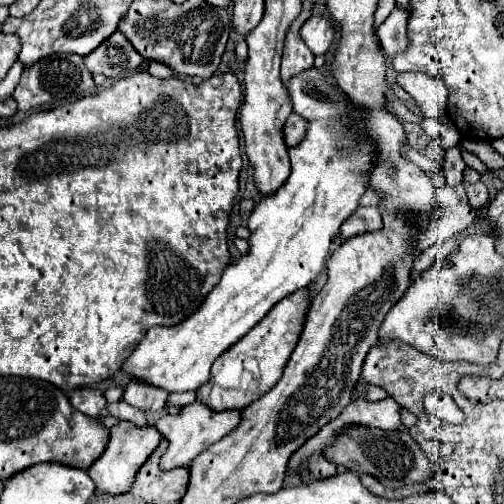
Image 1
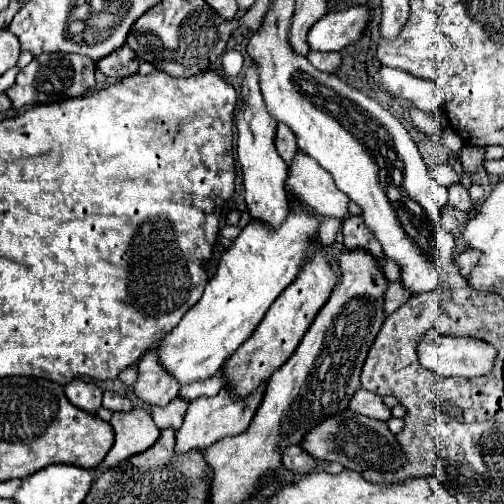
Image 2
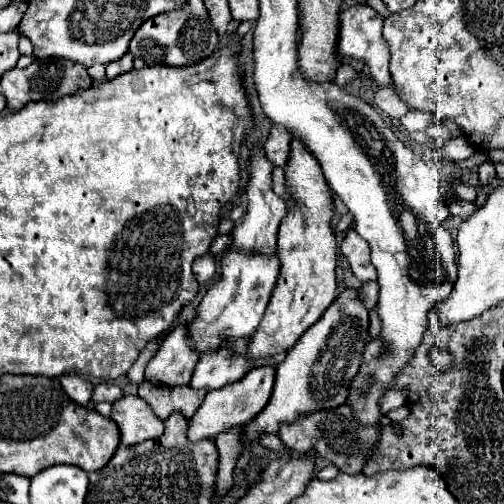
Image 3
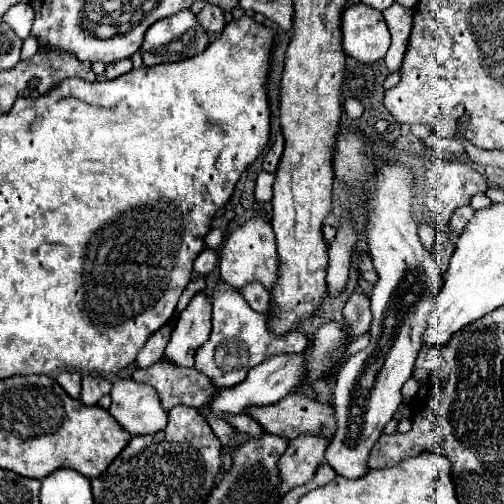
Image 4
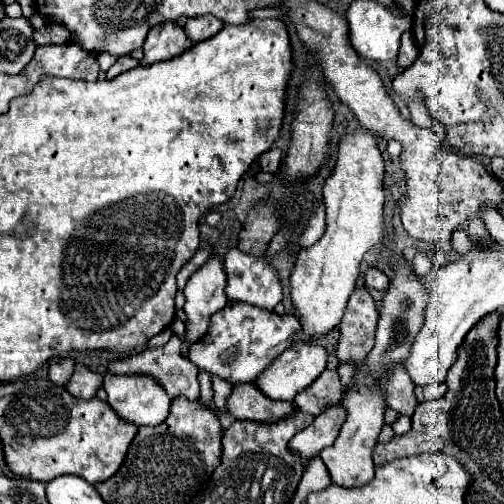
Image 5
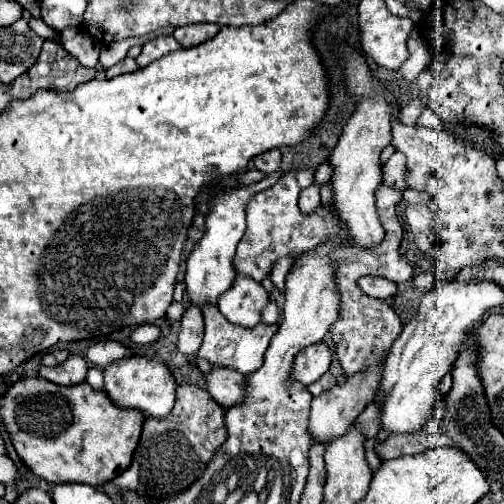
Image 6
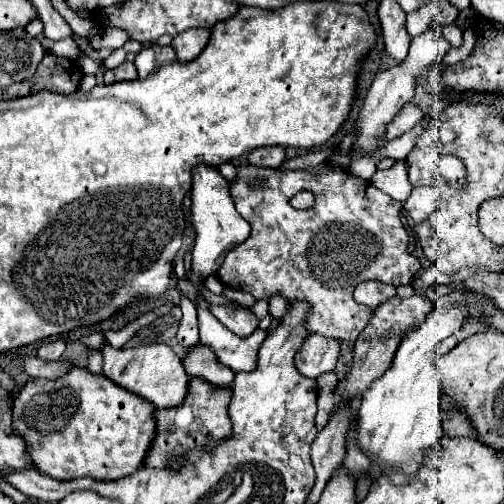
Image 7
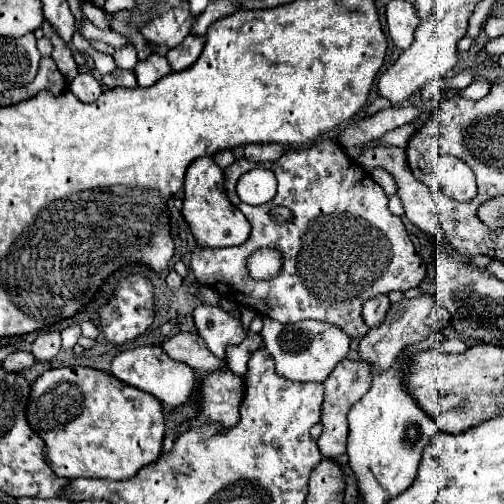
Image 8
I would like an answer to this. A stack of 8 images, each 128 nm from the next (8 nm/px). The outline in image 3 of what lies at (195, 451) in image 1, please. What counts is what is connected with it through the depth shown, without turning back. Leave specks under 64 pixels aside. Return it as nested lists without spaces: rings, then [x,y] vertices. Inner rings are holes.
[[[260,366],[260,368],[252,368],[242,380],[234,384],[228,384],[218,390],[210,390],[202,400],[200,408],[194,412],[194,416],[188,422],[188,440],[190,442],[198,442],[204,438],[214,440],[218,434],[222,434],[228,428],[248,424],[248,420],[252,420],[268,404],[274,386],[274,374],[276,370],[272,366]]]

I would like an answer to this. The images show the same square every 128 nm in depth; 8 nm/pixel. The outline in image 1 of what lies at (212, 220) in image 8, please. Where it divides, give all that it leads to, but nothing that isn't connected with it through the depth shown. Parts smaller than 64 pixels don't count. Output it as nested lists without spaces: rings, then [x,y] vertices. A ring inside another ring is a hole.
[[[132,380],[124,394],[122,394],[122,400],[142,412],[158,412],[166,406],[166,398],[168,398],[168,392],[160,390],[160,388],[152,388],[148,384],[140,384],[136,380]]]

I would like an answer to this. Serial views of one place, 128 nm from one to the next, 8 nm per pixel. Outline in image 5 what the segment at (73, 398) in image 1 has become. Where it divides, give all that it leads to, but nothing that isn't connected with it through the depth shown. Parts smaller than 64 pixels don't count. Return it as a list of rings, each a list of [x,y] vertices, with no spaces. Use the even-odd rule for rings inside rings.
[[[60,360],[60,362],[50,366],[50,380],[54,384],[66,386],[70,376],[72,376],[72,372],[74,372],[74,360]]]

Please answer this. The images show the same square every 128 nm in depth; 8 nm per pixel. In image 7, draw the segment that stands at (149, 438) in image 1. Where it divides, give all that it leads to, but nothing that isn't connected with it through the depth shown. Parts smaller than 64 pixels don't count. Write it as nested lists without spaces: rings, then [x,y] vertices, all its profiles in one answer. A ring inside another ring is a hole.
[[[110,344],[102,350],[104,356],[104,368],[102,374],[110,378],[116,386],[152,402],[156,408],[174,408],[182,404],[186,392],[188,392],[188,376],[184,372],[184,366],[176,352],[166,344],[148,344],[138,348],[122,348],[116,350]]]

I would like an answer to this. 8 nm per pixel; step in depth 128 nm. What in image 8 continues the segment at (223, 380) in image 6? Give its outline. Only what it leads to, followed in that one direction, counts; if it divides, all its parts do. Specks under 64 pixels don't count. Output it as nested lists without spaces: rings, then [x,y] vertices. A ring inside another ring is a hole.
[[[180,332],[166,340],[162,348],[168,352],[170,358],[184,362],[192,370],[202,372],[224,370],[224,362],[218,356],[212,356],[212,352],[204,346],[204,340],[194,332]]]

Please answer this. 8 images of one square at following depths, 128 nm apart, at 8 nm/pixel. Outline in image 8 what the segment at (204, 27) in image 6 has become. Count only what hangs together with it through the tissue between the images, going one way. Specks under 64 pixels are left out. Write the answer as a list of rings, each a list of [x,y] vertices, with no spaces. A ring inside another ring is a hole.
[[[190,34],[184,38],[184,42],[180,46],[170,48],[166,58],[168,58],[172,70],[180,72],[180,70],[190,68],[198,60],[198,56],[202,54],[202,48],[204,48],[204,36]]]

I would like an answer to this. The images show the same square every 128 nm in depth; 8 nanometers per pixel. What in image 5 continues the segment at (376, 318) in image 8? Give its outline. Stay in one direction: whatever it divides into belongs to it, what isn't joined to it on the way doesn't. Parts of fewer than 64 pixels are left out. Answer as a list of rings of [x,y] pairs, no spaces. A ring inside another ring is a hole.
[[[368,268],[366,270],[366,274],[364,274],[364,282],[366,282],[366,286],[370,286],[370,288],[376,288],[376,290],[384,290],[384,288],[388,288],[388,276],[384,274],[384,272],[380,272],[378,268]]]

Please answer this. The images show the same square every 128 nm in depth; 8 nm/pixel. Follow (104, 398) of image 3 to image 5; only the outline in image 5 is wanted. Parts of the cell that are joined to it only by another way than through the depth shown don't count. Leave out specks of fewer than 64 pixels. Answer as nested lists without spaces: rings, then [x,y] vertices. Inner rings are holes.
[[[76,364],[74,374],[70,378],[70,382],[66,384],[66,390],[72,392],[72,396],[78,396],[82,400],[90,400],[96,396],[98,388],[102,388],[102,374],[90,372],[86,366]]]

